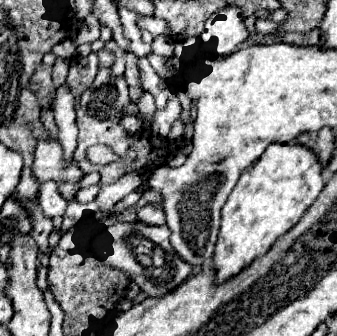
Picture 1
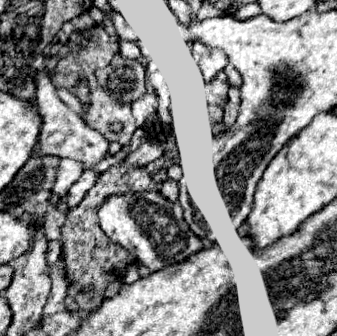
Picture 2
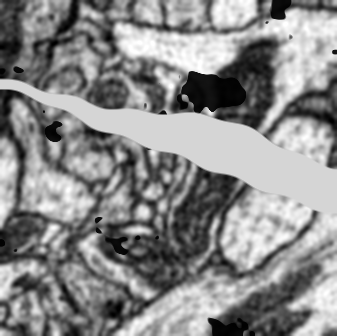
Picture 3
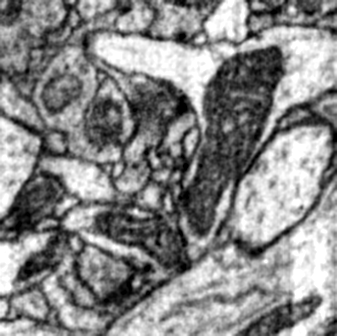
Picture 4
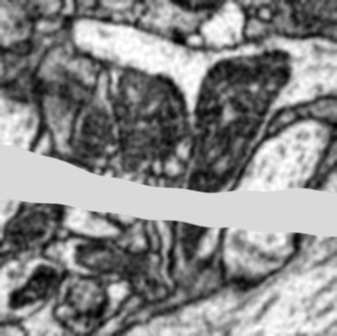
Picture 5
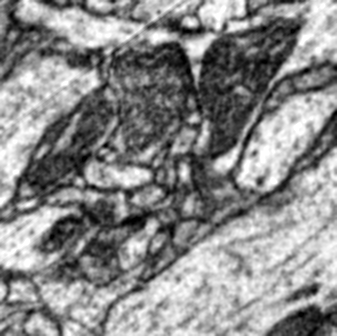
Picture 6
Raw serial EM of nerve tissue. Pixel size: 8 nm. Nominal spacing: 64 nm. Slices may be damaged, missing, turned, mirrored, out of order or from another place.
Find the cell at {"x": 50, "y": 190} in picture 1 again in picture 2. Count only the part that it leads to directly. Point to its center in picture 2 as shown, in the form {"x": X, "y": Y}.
{"x": 69, "y": 171}

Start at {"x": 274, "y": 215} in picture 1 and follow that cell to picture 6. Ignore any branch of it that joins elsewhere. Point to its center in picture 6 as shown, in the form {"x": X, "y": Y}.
{"x": 283, "y": 137}

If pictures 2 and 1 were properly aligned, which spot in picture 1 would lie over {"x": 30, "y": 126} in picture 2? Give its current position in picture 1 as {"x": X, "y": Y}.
{"x": 17, "y": 157}

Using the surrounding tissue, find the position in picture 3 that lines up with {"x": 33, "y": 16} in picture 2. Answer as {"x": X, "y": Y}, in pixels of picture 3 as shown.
{"x": 10, "y": 41}

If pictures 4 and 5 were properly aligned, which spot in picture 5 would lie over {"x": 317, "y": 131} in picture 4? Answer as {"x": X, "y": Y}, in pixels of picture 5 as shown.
{"x": 310, "y": 138}

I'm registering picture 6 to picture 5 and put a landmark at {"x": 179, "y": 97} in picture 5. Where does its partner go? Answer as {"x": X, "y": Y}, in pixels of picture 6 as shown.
{"x": 181, "y": 73}

